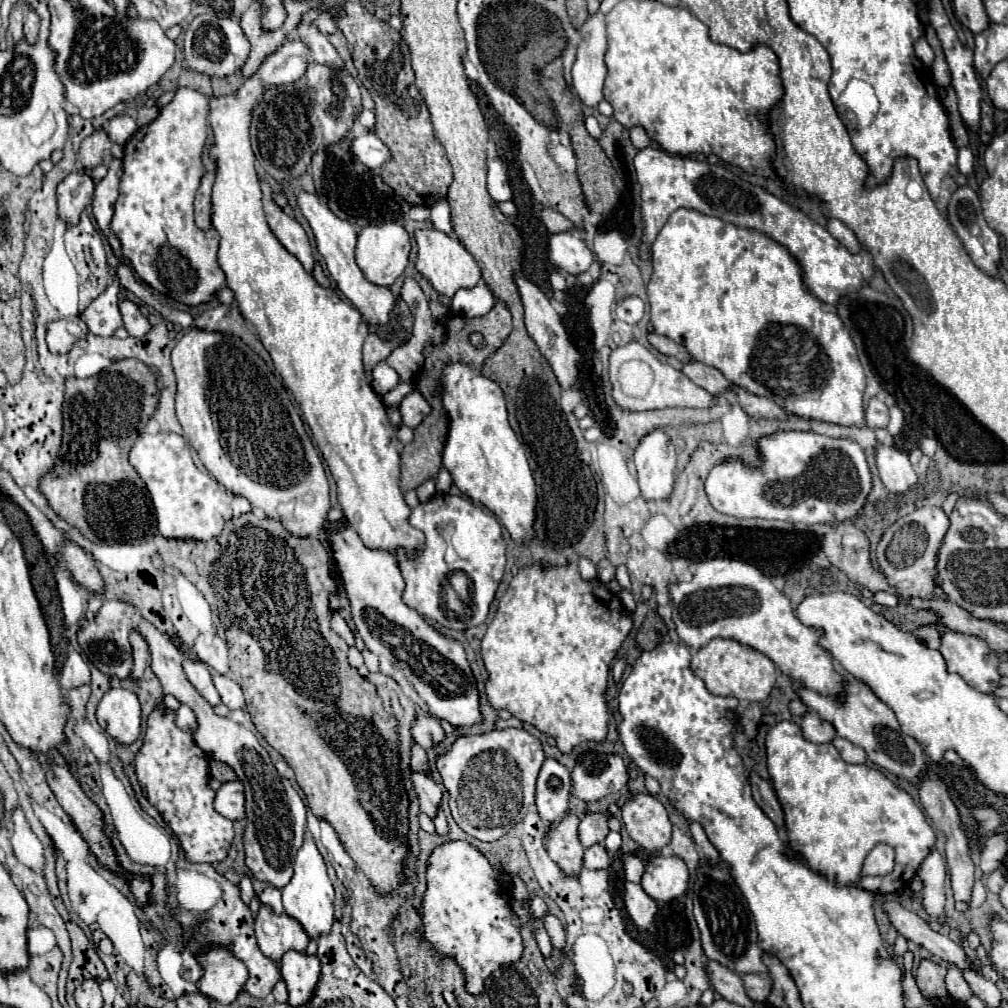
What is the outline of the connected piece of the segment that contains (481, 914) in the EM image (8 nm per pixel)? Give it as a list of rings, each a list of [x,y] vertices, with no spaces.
[[[447,841],[435,847],[427,859],[425,875],[427,875],[427,891],[419,907],[419,913],[421,913],[421,927],[417,931],[419,939],[429,943],[443,959],[451,957],[463,971],[465,989],[473,997],[481,997],[489,975],[503,965],[517,963],[523,955],[523,939],[519,933],[519,921],[511,909],[509,895],[503,893],[497,873],[491,867],[491,863],[485,859],[485,855],[477,847],[469,845],[467,841]]]

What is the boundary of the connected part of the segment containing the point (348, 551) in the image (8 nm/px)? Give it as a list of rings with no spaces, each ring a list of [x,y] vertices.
[[[347,521],[339,531],[331,533],[329,545],[349,601],[353,623],[365,641],[365,647],[379,657],[381,673],[393,677],[403,693],[425,713],[445,719],[455,727],[471,727],[473,723],[479,723],[477,685],[463,645],[437,633],[415,609],[409,609],[403,603],[401,593],[405,583],[395,555],[385,549],[367,547]]]

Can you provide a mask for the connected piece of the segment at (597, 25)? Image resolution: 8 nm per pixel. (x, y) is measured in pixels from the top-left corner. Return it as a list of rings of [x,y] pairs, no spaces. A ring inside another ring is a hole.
[[[601,13],[593,15],[579,31],[583,41],[577,49],[577,61],[573,65],[573,87],[585,105],[597,107],[603,99],[603,81],[607,75],[603,61],[607,49],[605,17]]]

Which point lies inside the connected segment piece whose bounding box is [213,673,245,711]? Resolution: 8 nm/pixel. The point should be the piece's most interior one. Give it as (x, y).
(230, 692)

